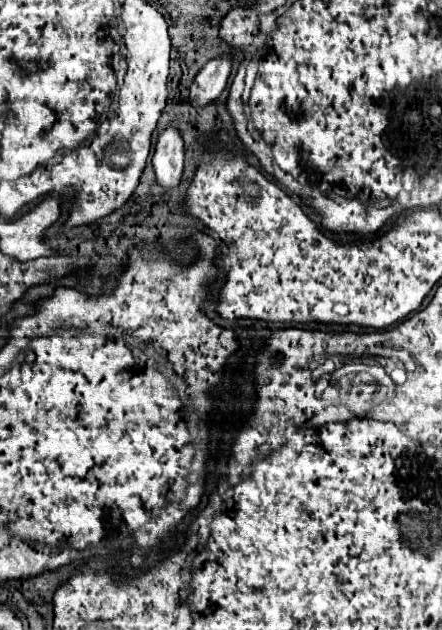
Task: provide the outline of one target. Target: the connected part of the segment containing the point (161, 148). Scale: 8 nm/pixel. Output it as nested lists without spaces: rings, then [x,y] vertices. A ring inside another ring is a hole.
[[[167,126],[159,132],[155,154],[153,154],[153,168],[157,174],[157,182],[165,188],[179,186],[183,174],[183,138],[181,132],[173,126]]]

